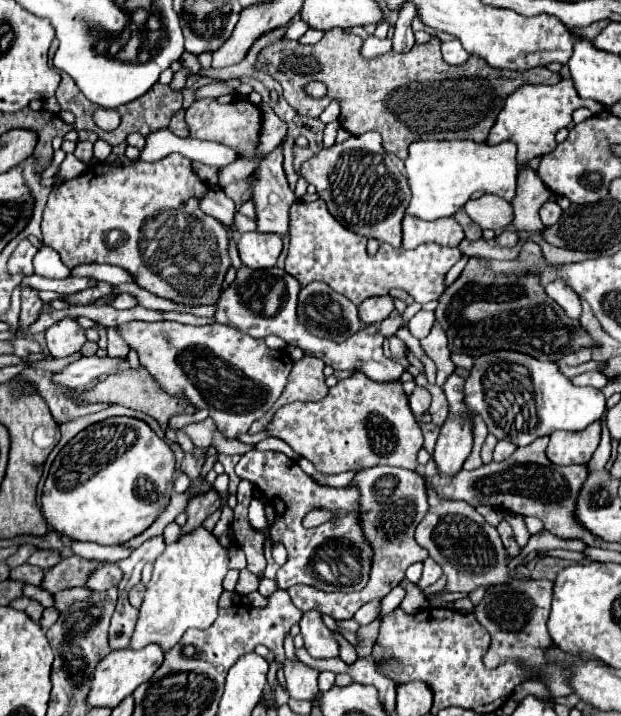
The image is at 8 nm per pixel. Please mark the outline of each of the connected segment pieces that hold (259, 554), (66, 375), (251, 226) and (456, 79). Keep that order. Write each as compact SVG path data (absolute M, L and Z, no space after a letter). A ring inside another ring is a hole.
M244 484L238 486L238 504L234 508L232 530L236 534L236 544L244 550L248 558L248 570L258 576L266 568L266 558L264 558L266 536L264 532L250 526L250 520L248 520L250 500L252 500L252 494L248 494L248 488L244 488Z
M82 356L80 360L72 362L66 370L54 374L54 382L68 386L68 388L86 388L92 380L100 376L108 376L128 368L128 358L112 358L112 356Z
M236 214L236 216L234 216L234 226L236 226L236 232L238 232L238 234L244 234L244 232L248 232L248 230L256 230L256 222L254 222L254 220L248 220L248 218L242 216L242 214Z
M334 28L314 46L304 46L282 36L258 54L254 70L264 70L278 80L284 88L286 102L302 116L318 118L332 98L340 100L338 120L344 130L356 136L368 130L380 132L384 150L402 160L406 158L408 144L416 140L484 142L506 98L516 88L524 84L556 84L560 80L560 74L554 74L548 68L532 68L526 72L498 70L476 56L468 58L462 66L450 66L442 60L440 44L440 38L432 36L426 44L416 44L406 54L388 52L366 60L360 56L362 40L342 28ZM310 80L324 82L328 96L306 96L302 86Z

